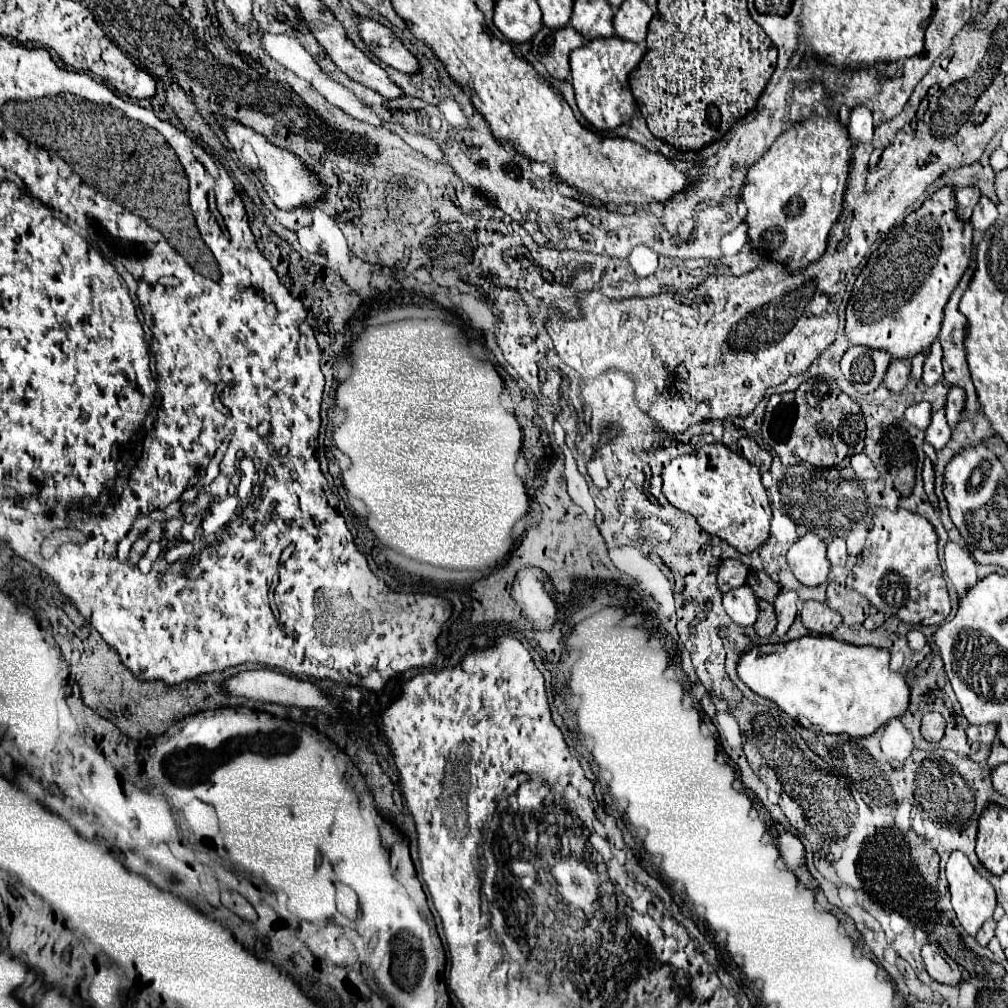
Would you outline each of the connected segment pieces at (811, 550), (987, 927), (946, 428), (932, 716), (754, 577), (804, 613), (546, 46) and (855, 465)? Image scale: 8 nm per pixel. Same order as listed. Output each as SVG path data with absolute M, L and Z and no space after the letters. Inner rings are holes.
M808 531L790 547L786 557L792 573L802 585L814 587L828 579L830 561L826 557L826 543L818 533Z
M988 919L988 921L980 927L980 931L976 933L976 941L986 947L988 941L994 937L994 929L996 929L996 921L994 921L994 919Z
M940 407L938 411L932 413L932 423L926 429L926 441L930 441L934 445L934 449L940 451L950 441L950 435L952 435L952 429L950 429L950 425L946 421L944 407Z
M926 713L922 717L920 731L922 731L924 739L928 739L928 741L940 741L942 735L944 735L944 727L946 727L946 721L944 721L944 717L940 713Z
M750 571L746 583L748 583L748 587L752 587L752 591L754 591L760 599L770 601L770 603L776 601L776 595L778 595L778 591L780 591L780 585L778 585L776 581L772 581L766 571Z
M806 601L800 611L800 617L804 627L818 635L830 635L842 621L842 615L838 611L830 609L826 603L820 601Z
M542 27L532 39L532 55L548 69L554 79L566 79L570 75L568 55L572 49L584 45L584 37L574 27L550 29Z
M864 453L852 457L852 469L860 479L878 479L878 469L872 465L872 459Z

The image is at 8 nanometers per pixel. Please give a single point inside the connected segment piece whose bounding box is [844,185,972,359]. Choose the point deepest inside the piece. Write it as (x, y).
(923, 258)

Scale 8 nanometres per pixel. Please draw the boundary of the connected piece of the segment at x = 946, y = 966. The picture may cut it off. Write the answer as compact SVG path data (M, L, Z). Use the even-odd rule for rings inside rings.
M926 943L922 947L922 961L926 965L928 975L934 981L946 983L946 985L958 985L960 983L960 979L962 979L960 965L954 963L938 943Z

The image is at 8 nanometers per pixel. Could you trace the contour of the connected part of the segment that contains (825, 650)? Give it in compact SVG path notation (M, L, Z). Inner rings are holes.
M800 637L788 643L754 645L738 661L740 679L758 695L774 701L794 721L820 733L846 733L850 737L872 735L894 717L902 717L910 705L910 687L902 673L890 671L890 651L872 645L850 645L832 637Z

